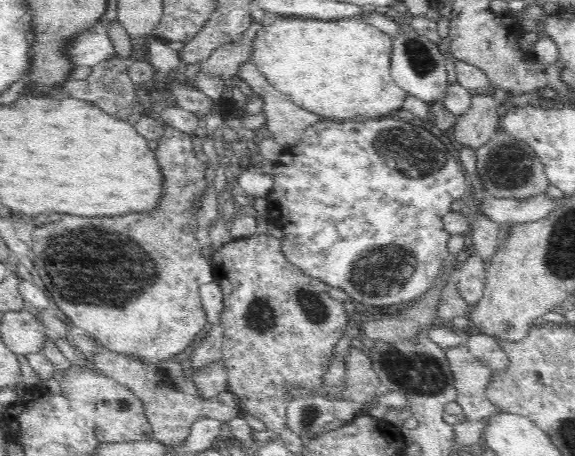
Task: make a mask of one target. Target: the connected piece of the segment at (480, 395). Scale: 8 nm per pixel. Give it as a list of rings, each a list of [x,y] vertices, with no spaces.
[[[464,344],[446,348],[445,354],[459,395],[456,401],[463,408],[465,420],[485,426],[491,416],[502,413],[487,398],[486,388],[492,380],[493,370],[476,359]]]

